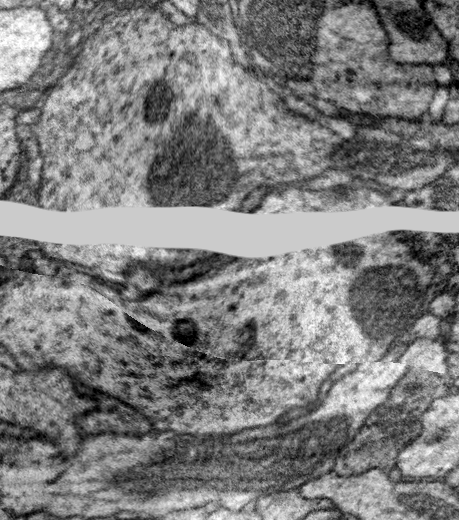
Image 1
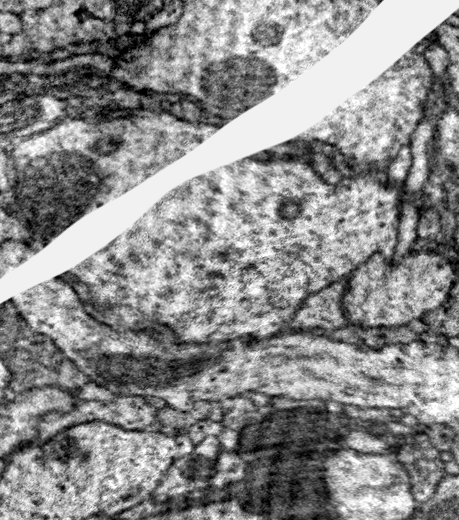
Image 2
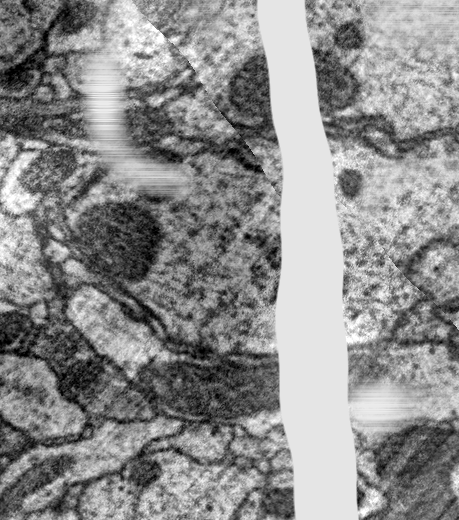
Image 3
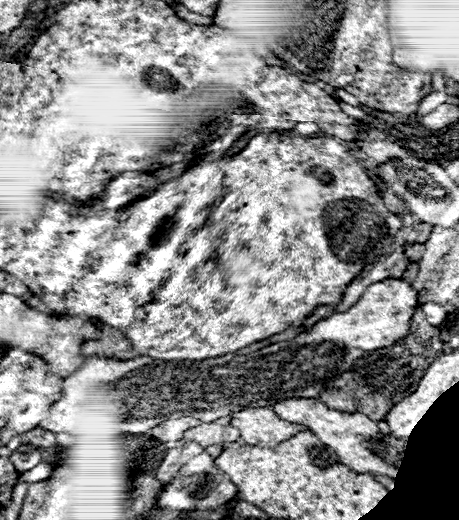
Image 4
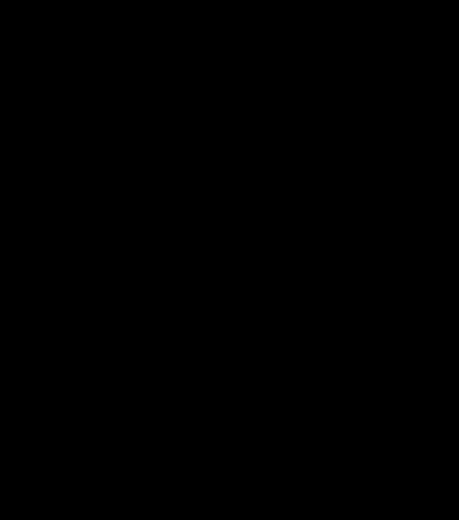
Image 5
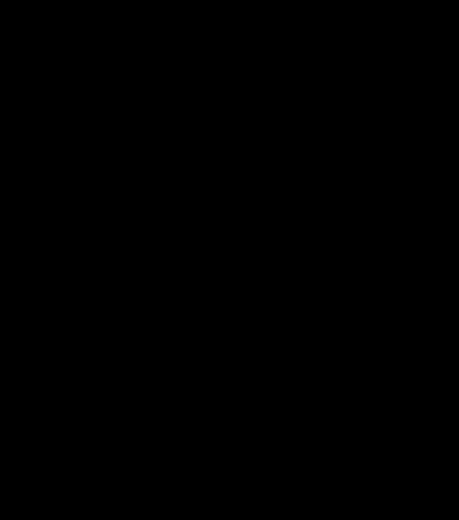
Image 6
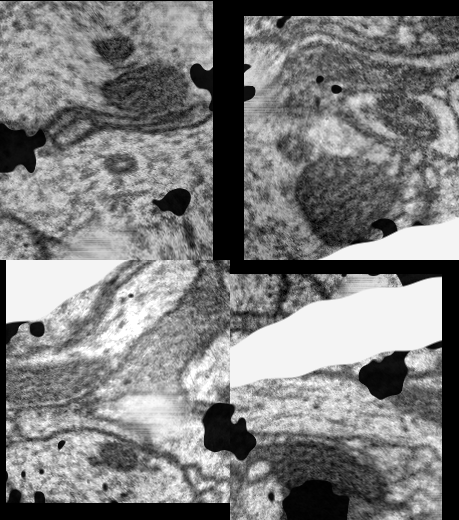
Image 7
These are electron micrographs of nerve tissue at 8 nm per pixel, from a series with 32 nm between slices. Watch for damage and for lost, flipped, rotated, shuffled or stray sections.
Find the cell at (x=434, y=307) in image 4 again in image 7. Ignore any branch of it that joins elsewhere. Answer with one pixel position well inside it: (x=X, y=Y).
(x=228, y=282)

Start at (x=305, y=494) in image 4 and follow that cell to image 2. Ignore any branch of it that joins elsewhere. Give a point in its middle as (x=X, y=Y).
(x=92, y=469)

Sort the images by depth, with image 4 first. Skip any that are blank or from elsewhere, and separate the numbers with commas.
4, 1, 3, 7, 2

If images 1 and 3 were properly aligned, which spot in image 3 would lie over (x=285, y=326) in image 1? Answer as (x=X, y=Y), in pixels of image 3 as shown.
(x=229, y=251)

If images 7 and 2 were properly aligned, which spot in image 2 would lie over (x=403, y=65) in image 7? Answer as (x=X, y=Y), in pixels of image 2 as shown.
(x=14, y=72)

